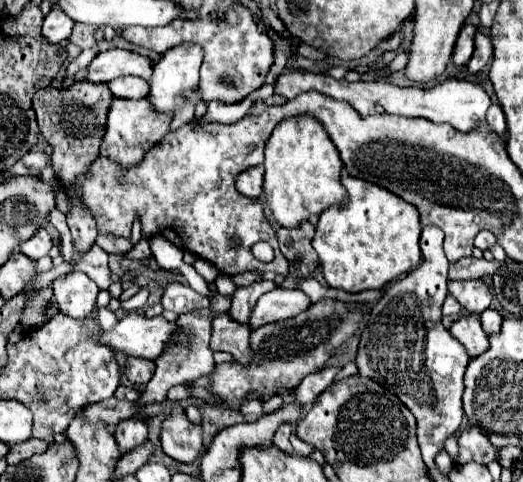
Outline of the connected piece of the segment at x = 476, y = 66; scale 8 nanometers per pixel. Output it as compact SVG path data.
M477 31L477 35L475 35L475 53L473 53L471 61L467 63L469 75L477 75L477 73L485 71L487 65L491 63L491 59L493 59L493 45L491 45L491 39L489 39L485 33Z

